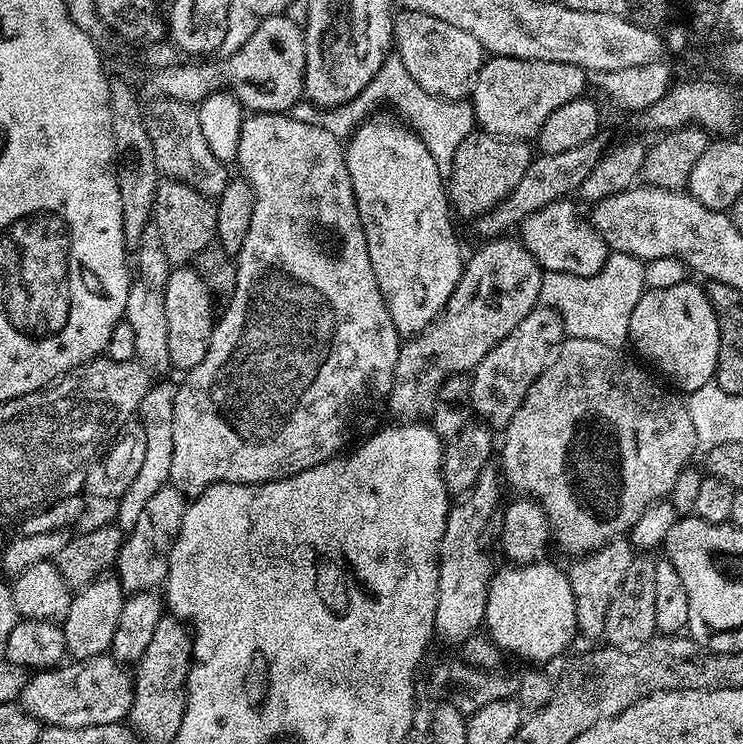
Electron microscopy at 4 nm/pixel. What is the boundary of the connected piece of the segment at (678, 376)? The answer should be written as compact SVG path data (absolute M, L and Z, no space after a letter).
M692 283L644 291L642 298L638 298L638 306L634 306L634 314L630 314L628 335L631 347L636 347L637 357L652 360L651 367L661 377L669 376L688 394L695 394L700 387L713 383L720 345L720 327L714 306L708 300L707 291Z

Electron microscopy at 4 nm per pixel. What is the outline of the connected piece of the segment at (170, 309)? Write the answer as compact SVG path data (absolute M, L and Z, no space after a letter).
M176 266L171 269L169 280L162 289L164 309L166 310L166 342L170 342L170 362L175 371L187 374L206 358L214 327L214 301L206 282L198 278L195 267Z

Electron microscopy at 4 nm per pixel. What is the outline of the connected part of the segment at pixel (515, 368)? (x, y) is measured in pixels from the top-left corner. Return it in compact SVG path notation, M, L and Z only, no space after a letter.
M538 306L502 342L478 362L478 366L471 373L472 382L472 406L471 411L476 412L481 421L487 423L493 430L503 430L508 427L510 418L522 406L530 386L546 370L546 366L552 361L561 344L566 339L564 323L555 308Z

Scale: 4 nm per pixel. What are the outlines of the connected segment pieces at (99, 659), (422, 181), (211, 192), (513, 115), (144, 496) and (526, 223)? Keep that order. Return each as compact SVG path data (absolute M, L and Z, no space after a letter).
M111 654L76 658L55 668L37 671L20 691L18 703L44 726L85 728L123 724L134 702L133 679L129 665L121 664Z
M373 114L363 124L356 125L355 132L347 137L344 157L362 218L362 230L366 234L366 246L370 250L370 266L374 266L374 278L382 290L396 331L407 338L421 332L427 324L433 324L443 312L454 286L458 286L466 256L460 253L460 244L452 230L454 216L450 211L446 182L438 174L434 154L426 150L426 142L422 142L403 120L392 114L380 115Z
M163 94L157 97L157 100L147 101L144 110L146 134L150 134L150 146L154 146L156 171L161 177L178 180L206 197L219 198L228 185L230 168L211 153L202 135L202 126L198 126L195 107L171 100Z
M493 55L485 59L472 84L470 103L476 123L490 135L531 141L542 130L542 122L546 122L546 118L550 118L558 106L566 106L566 102L581 99L585 95L587 78L583 69L566 62Z
M153 383L148 389L146 398L142 398L142 402L140 403L138 423L142 426L142 430L146 430L146 458L138 470L138 478L134 478L134 482L130 482L130 486L121 494L118 503L115 505L115 508L117 508L114 520L121 529L131 530L138 522L138 517L142 515L142 510L146 510L146 502L150 502L150 498L170 481L170 466L174 462L174 398L176 397L176 390L177 385L175 383Z
M571 199L554 200L530 214L518 226L518 239L530 250L544 272L561 272L589 276L598 274L609 254L608 243L593 228L591 219L576 213Z

